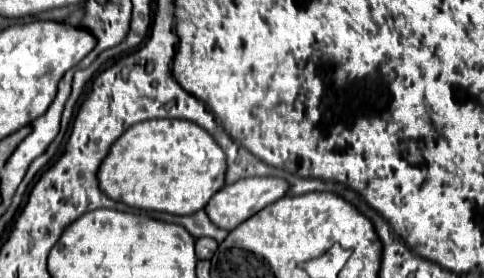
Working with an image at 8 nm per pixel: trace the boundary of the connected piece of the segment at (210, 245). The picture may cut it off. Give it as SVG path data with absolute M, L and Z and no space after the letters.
M199 238L195 242L195 250L197 250L199 260L209 260L209 256L213 256L213 252L217 250L217 242L211 238Z

